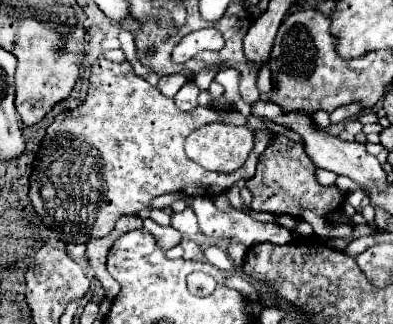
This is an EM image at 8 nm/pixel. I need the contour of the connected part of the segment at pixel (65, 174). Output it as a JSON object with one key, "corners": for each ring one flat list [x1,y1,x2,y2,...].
{"corners":[[101,57,91,65,87,99,71,113,59,113,47,127,29,177,31,205,41,215,43,223,51,227,63,243,87,243,89,239,107,237,121,215,137,215,141,209,149,207,151,199,157,195,175,191,189,197,221,195,233,183,247,181,255,175,259,155,273,141,271,133,255,131,253,151,239,173,207,172,185,155,183,143,191,131,205,123,221,122,222,117,212,107,195,107,193,111,183,113,175,107,175,101,171,97,161,95,157,87,135,75,129,63,113,63]]}

